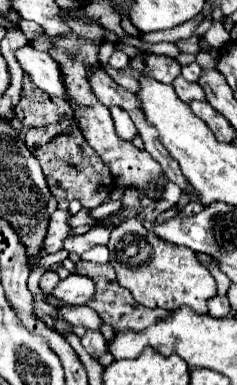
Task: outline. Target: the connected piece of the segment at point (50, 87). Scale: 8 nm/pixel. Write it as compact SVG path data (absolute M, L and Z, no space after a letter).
M26 44L16 50L16 60L24 74L28 74L38 88L48 92L50 96L58 94L60 98L66 98L64 84L60 80L60 68L46 52L40 52L34 46Z

